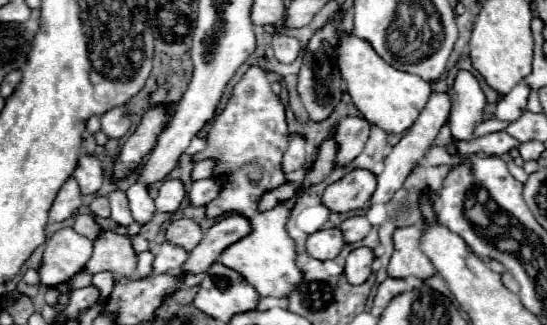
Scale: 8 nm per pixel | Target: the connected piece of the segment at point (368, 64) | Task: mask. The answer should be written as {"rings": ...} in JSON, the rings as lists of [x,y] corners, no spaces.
{"rings":[[[343,32],[339,36],[337,66],[345,80],[345,90],[351,96],[355,108],[361,112],[361,116],[369,124],[377,124],[389,134],[399,134],[399,132],[411,128],[431,96],[429,82],[425,82],[419,76],[401,72],[401,70],[393,68],[391,64],[385,64],[385,60],[381,60],[381,56],[377,56],[373,46],[355,34]]]}

